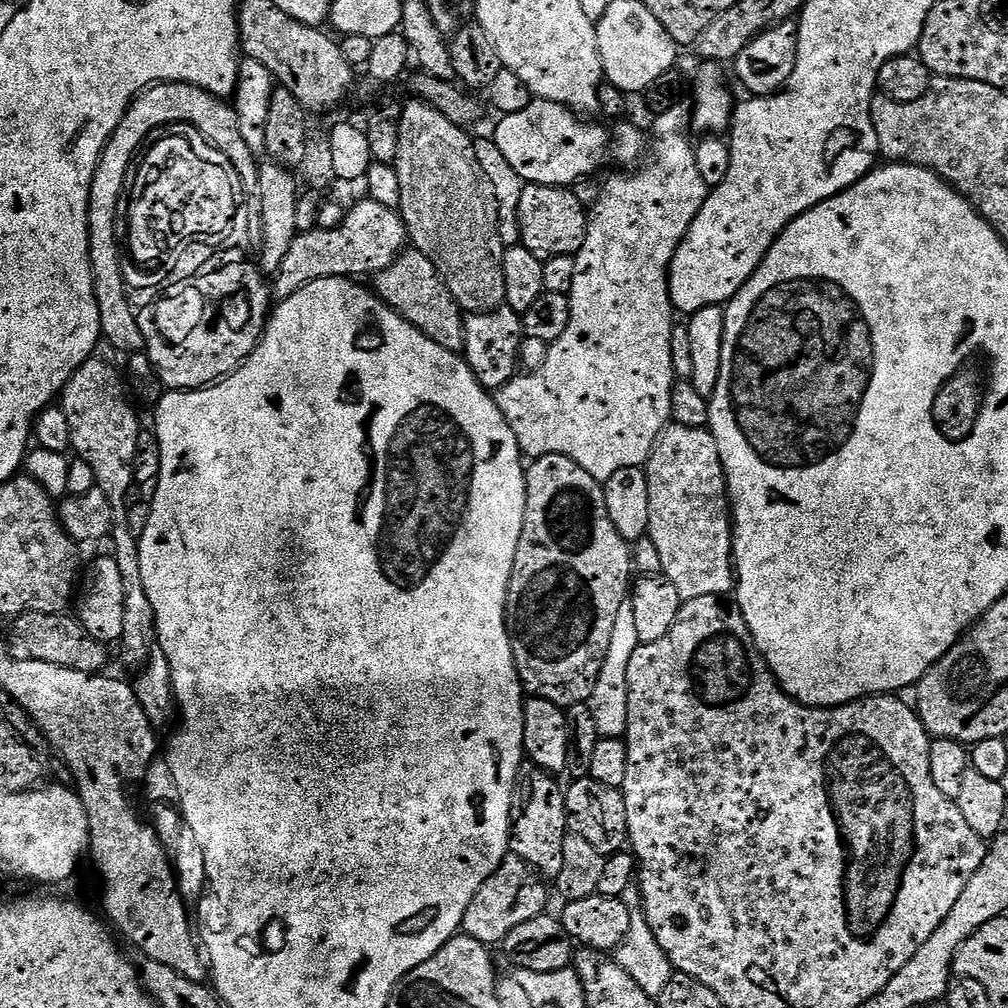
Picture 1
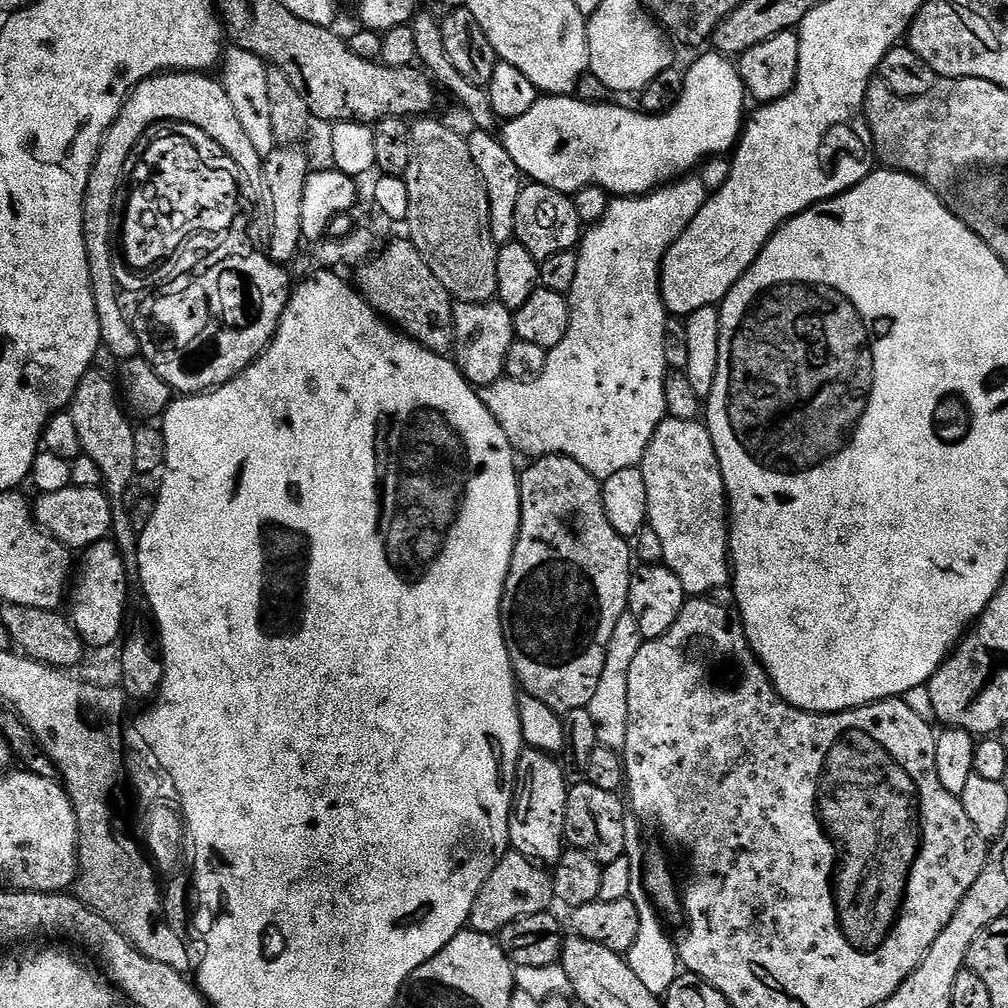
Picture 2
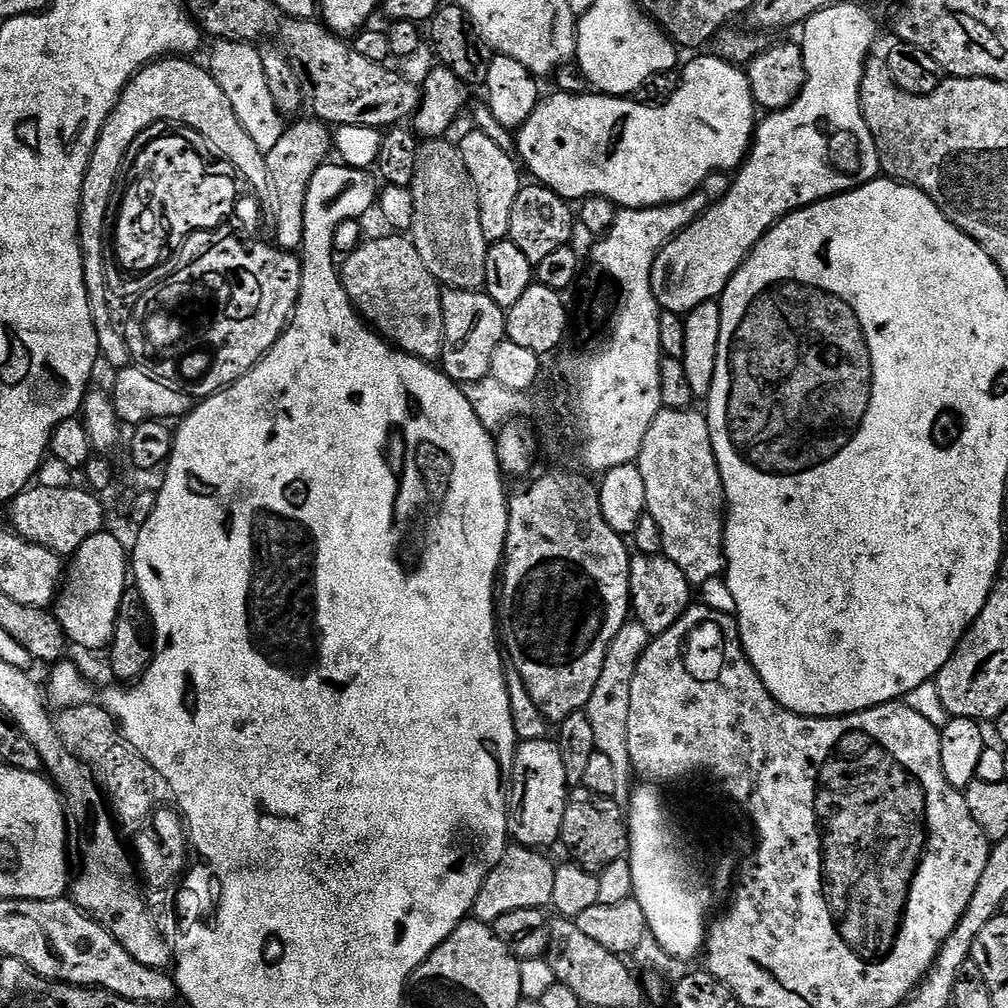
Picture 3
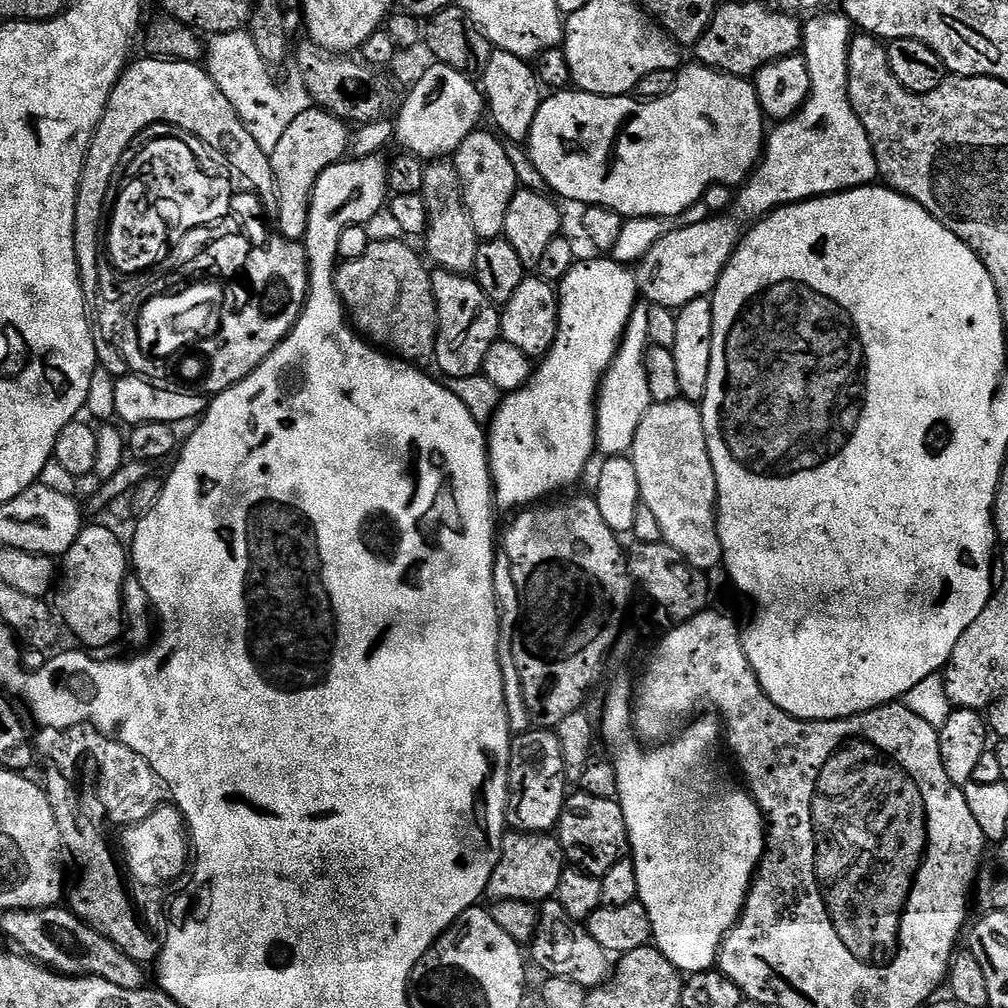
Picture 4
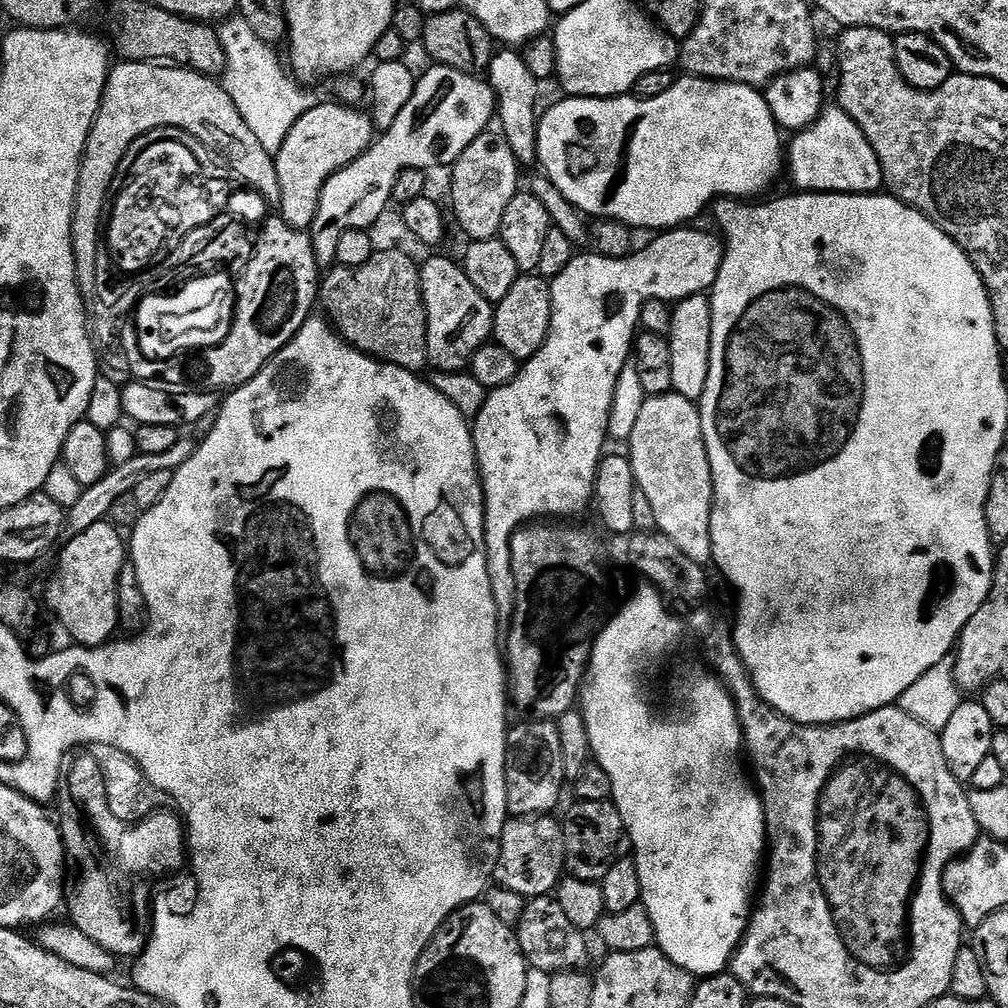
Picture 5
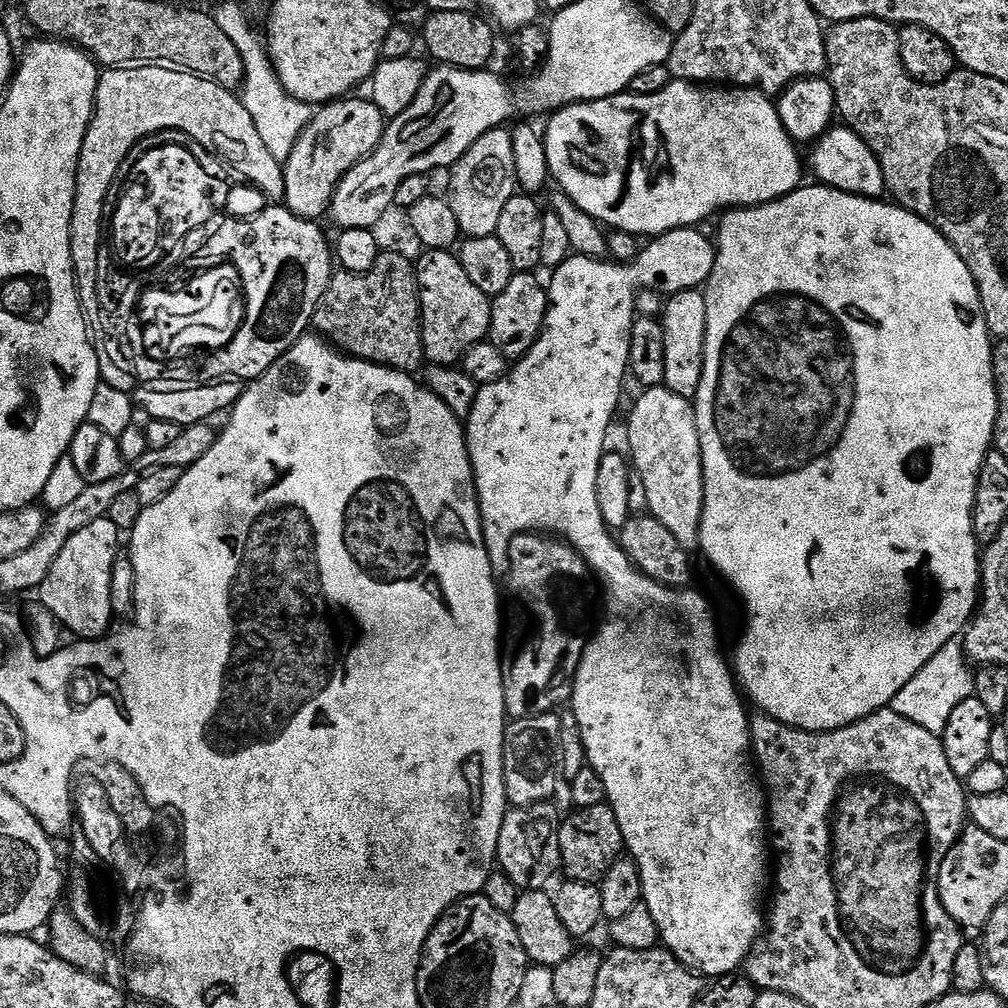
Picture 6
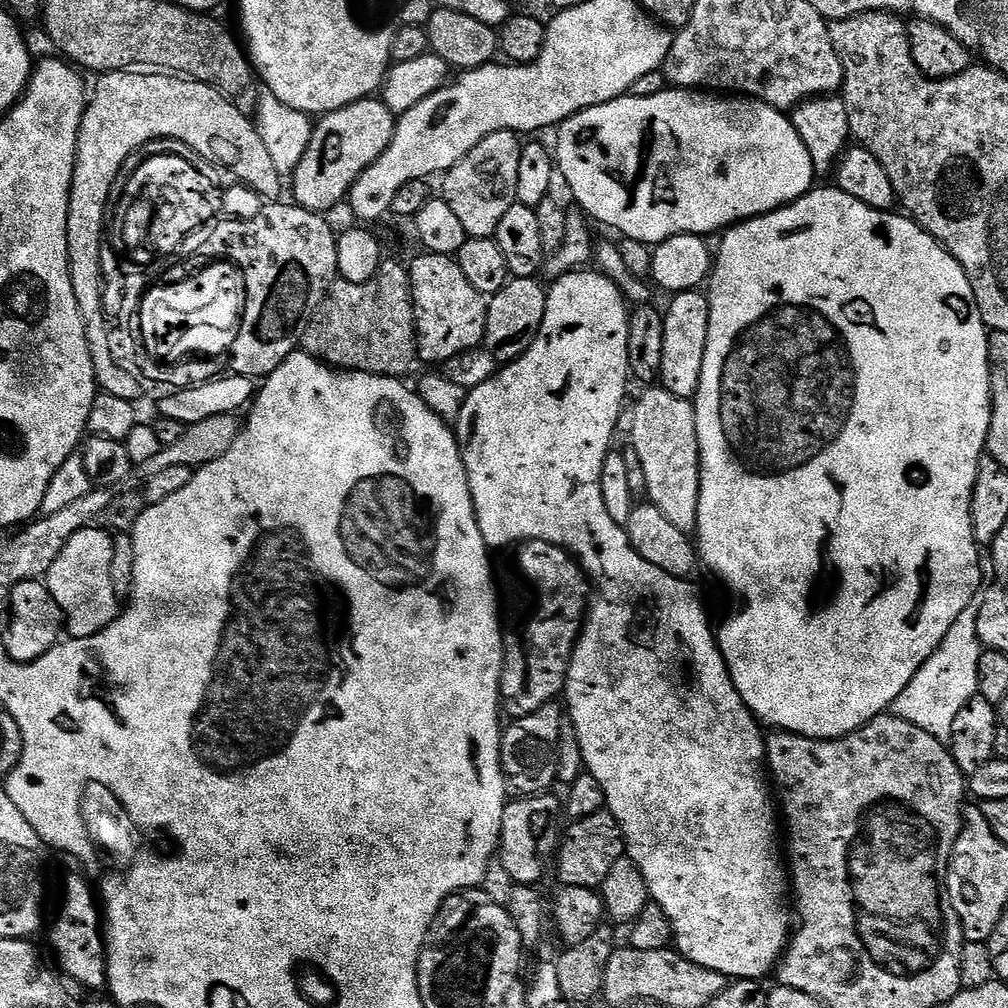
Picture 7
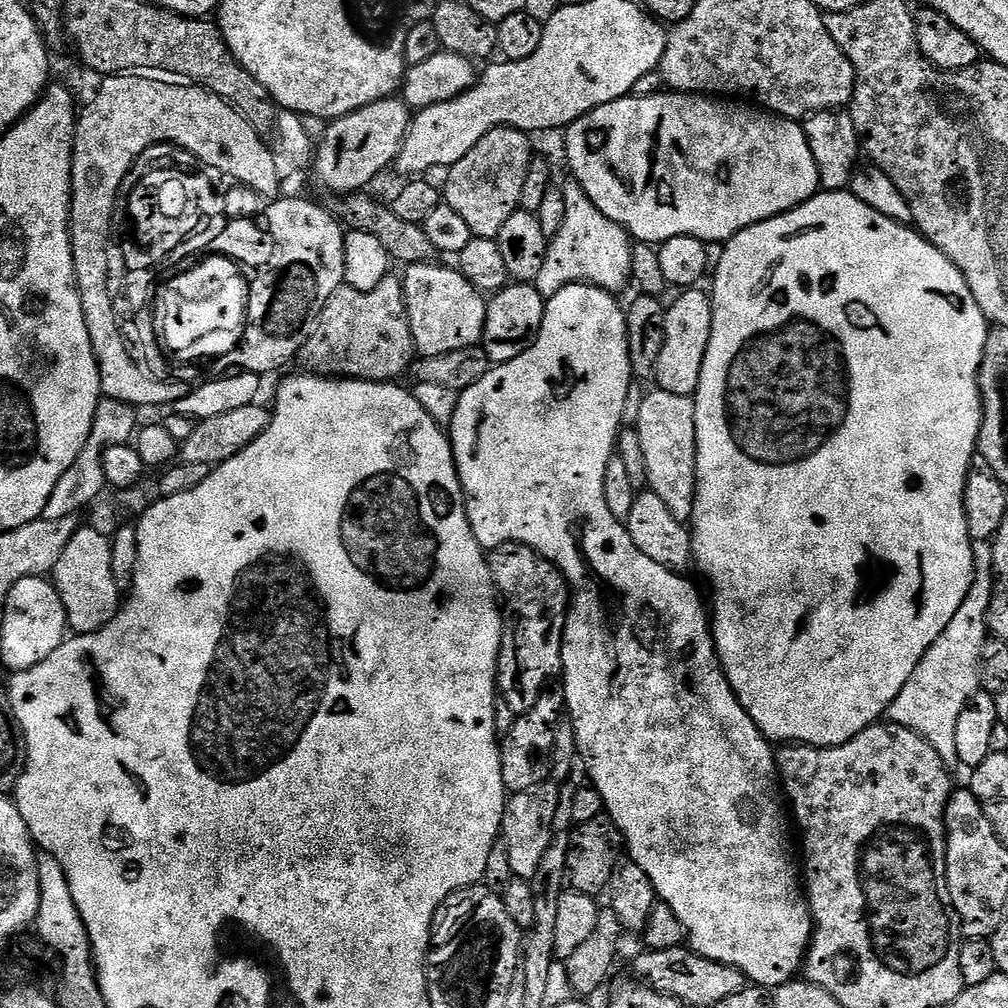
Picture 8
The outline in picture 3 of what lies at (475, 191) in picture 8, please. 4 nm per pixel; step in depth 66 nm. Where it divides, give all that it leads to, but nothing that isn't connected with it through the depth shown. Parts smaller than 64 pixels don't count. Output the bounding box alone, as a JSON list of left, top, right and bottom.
[458,131,522,242]

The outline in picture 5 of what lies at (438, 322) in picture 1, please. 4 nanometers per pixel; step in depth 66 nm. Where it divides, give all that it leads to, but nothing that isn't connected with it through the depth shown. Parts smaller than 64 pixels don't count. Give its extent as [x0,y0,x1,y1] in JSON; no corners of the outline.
[319,248,429,374]

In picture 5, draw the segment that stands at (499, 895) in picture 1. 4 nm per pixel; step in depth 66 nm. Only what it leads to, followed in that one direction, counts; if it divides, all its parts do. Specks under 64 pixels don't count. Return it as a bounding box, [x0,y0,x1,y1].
[495,815,565,898]

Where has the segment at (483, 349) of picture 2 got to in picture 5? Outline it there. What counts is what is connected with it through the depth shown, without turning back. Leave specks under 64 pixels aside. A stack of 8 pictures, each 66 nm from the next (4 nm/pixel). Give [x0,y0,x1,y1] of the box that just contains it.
[419,256,494,372]

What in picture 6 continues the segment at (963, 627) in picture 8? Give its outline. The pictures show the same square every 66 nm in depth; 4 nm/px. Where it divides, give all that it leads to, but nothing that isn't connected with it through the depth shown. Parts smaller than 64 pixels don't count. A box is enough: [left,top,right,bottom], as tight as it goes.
[891,639,974,737]

